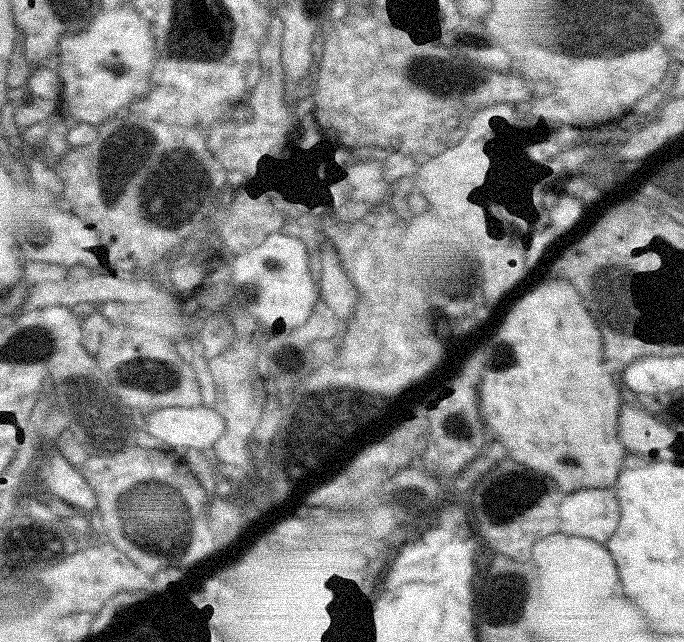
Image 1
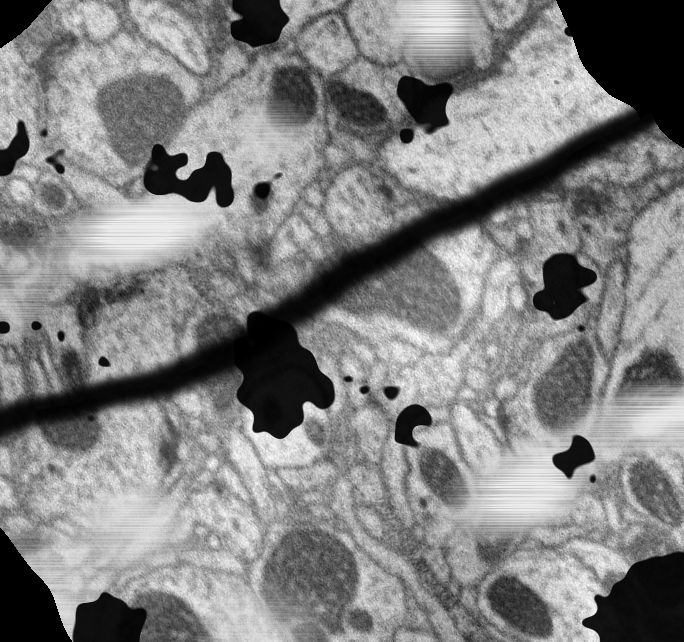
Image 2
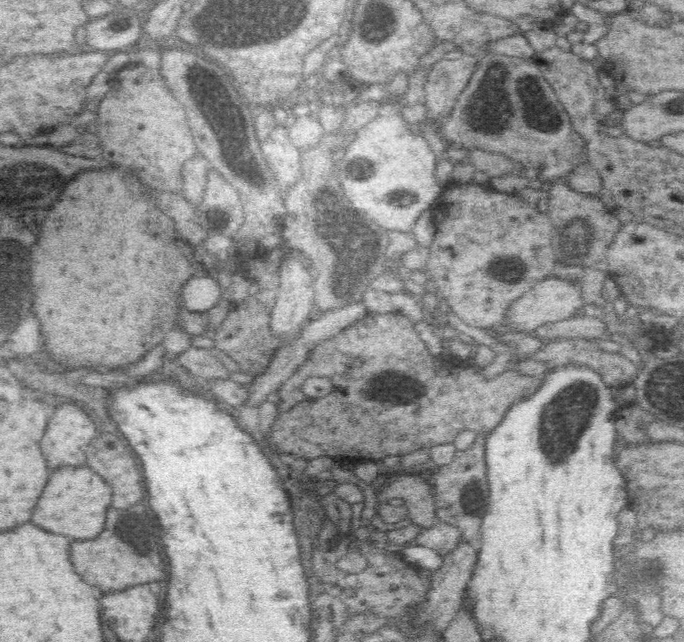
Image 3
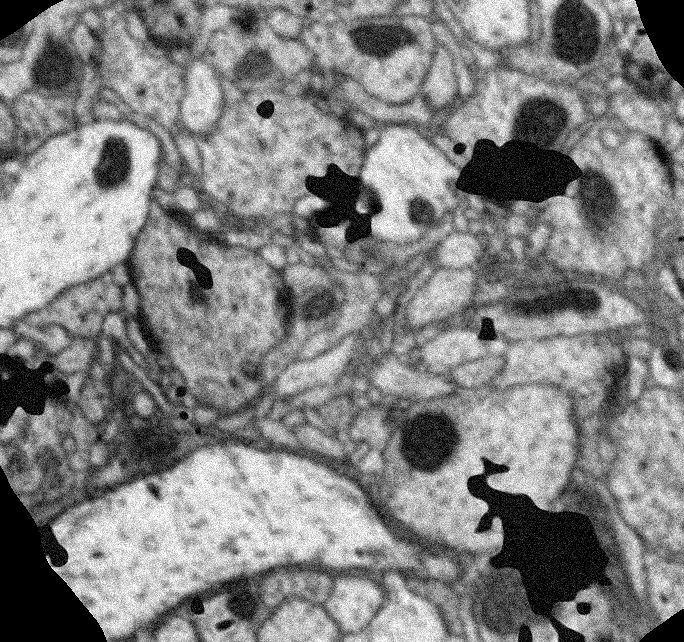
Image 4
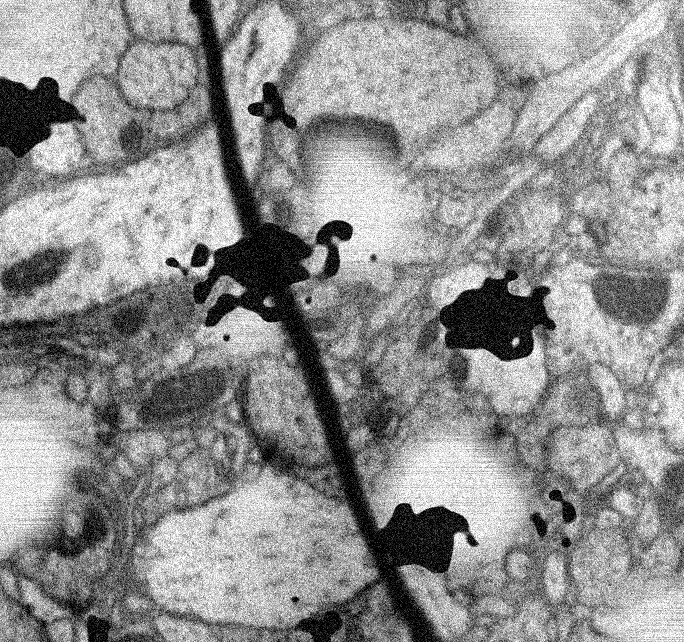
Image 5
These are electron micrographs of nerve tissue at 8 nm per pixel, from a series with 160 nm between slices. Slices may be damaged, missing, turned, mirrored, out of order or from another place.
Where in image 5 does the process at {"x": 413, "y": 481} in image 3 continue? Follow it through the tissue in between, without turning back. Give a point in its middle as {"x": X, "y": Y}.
{"x": 141, "y": 448}

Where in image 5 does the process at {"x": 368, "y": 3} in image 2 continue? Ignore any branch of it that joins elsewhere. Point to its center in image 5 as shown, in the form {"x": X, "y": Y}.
{"x": 158, "y": 76}

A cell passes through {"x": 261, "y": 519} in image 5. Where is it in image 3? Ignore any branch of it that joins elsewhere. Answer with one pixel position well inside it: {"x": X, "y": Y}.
{"x": 545, "y": 555}

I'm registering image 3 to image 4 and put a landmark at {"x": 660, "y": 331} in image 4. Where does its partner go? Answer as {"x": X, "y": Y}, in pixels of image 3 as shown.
{"x": 134, "y": 24}

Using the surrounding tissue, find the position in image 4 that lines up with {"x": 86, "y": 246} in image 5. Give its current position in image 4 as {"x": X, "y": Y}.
{"x": 142, "y": 551}

